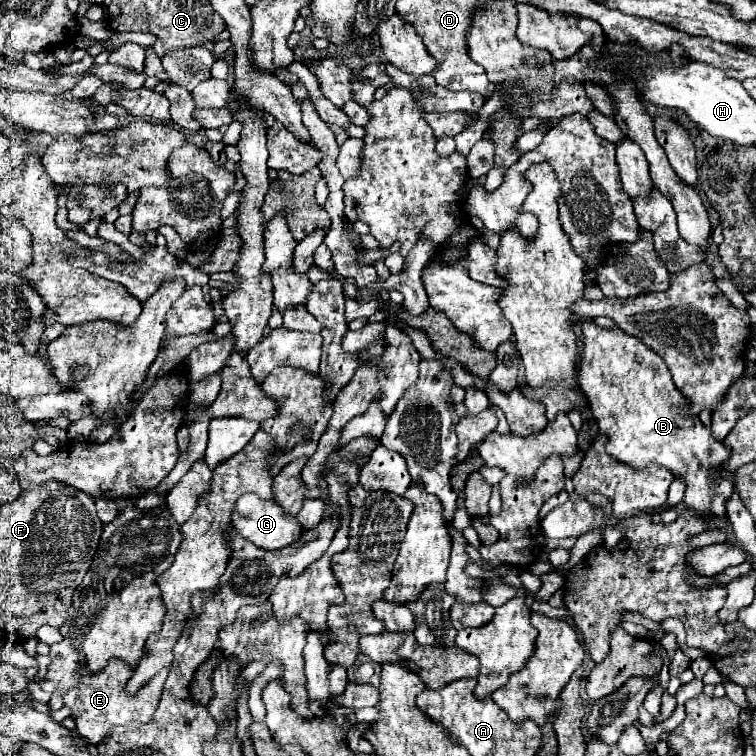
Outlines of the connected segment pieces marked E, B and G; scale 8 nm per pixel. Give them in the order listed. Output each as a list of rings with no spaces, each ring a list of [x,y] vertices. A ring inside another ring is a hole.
[[[112,660],[102,672],[88,678],[80,678],[80,682],[64,694],[64,704],[70,708],[70,718],[76,722],[76,730],[84,738],[88,738],[92,746],[100,746],[102,742],[106,742],[106,738],[110,736],[110,730],[116,726],[138,722],[138,720],[148,722],[152,718],[152,712],[156,710],[158,698],[162,694],[164,680],[168,676],[168,668],[160,670],[148,686],[144,686],[138,694],[128,698],[124,694],[124,686],[130,676],[132,676],[132,670],[126,664]]]
[[[586,322],[582,326],[584,332],[584,352],[578,368],[578,384],[586,398],[590,400],[592,414],[596,418],[596,424],[600,428],[600,434],[608,436],[610,442],[606,446],[606,452],[626,466],[632,466],[634,470],[642,470],[650,462],[660,464],[668,468],[676,480],[682,480],[686,484],[686,492],[682,498],[682,504],[688,510],[708,510],[714,518],[726,522],[726,502],[734,494],[734,484],[724,476],[724,462],[730,457],[730,450],[723,442],[718,442],[712,436],[712,428],[704,426],[698,416],[690,416],[690,402],[682,398],[682,392],[674,386],[668,366],[664,360],[650,350],[642,340],[624,334],[622,330],[602,330],[592,322]]]
[[[244,494],[238,500],[232,512],[232,522],[246,540],[254,542],[264,550],[278,550],[278,548],[290,546],[302,536],[302,526],[296,520],[296,516],[282,510],[282,506],[278,506],[278,502],[274,500],[262,500],[258,494]]]

